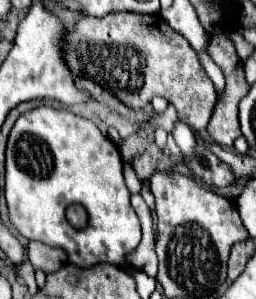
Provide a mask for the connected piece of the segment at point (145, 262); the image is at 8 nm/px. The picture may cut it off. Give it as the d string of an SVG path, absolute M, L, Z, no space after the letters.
M133 195L131 203L135 205L135 213L139 215L141 221L141 229L143 229L143 239L139 243L139 249L129 257L129 263L139 269L145 271L149 277L157 275L157 253L155 253L155 235L153 235L153 219L151 213L147 209L147 203L143 201L141 195Z

